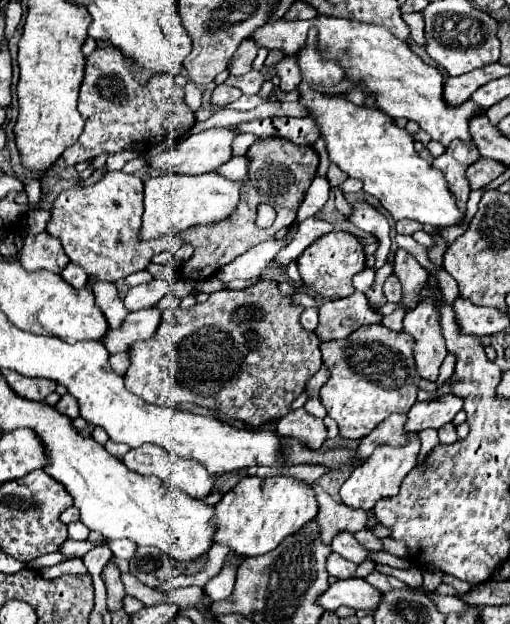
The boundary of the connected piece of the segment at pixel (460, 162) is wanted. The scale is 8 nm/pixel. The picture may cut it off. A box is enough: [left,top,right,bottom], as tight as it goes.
[433,142,479,212]

